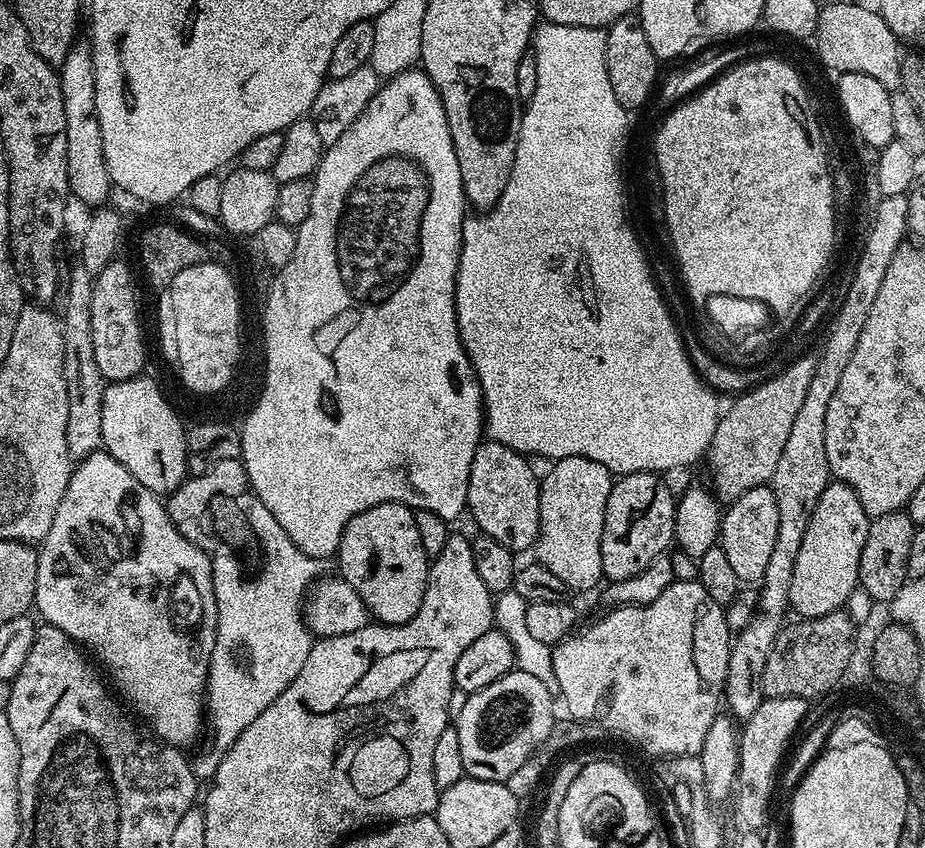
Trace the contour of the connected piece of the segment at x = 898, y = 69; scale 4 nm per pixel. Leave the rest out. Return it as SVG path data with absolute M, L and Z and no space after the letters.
M824 4L818 14L816 23L816 56L833 74L849 72L850 74L870 74L877 82L882 82L890 90L899 89L902 82L902 41L896 37L894 30L886 26L875 7L863 8L860 4Z

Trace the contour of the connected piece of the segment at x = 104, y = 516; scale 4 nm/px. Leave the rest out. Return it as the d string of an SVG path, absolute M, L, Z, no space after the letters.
M97 450L85 456L72 469L72 477L66 486L66 494L62 494L62 502L58 502L58 510L54 514L54 522L50 522L50 530L45 534L38 548L38 582L36 583L35 611L40 611L39 619L45 624L52 624L66 633L71 640L79 642L93 657L104 663L106 671L112 675L116 683L115 691L122 697L129 709L133 708L150 727L151 731L163 743L173 746L192 744L200 736L200 727L206 724L206 689L208 687L208 667L214 654L216 641L216 623L218 622L218 606L214 598L214 578L212 577L212 556L205 549L190 542L174 526L168 517L165 501L157 493L152 492L122 462L115 460L109 452Z

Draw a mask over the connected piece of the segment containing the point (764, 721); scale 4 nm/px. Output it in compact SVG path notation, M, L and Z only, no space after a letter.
M765 698L750 714L750 718L743 721L740 728L740 771L738 773L738 783L734 789L734 801L736 808L740 811L740 820L752 830L760 830L768 820L768 803L772 800L772 787L776 784L776 771L780 768L780 763L784 760L784 751L788 748L788 743L796 736L796 731L805 723L805 716L810 709L809 701L802 698Z

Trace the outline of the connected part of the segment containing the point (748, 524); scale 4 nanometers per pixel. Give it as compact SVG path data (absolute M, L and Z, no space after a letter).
M768 484L757 486L727 505L720 522L719 547L724 549L734 574L745 585L760 582L778 539L778 502Z

